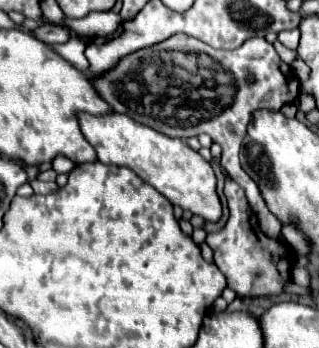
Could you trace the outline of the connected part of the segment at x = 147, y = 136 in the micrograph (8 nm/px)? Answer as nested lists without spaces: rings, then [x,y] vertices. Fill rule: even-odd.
[[[80,113],[80,129],[88,143],[96,149],[100,163],[114,163],[128,167],[138,173],[138,177],[162,193],[172,205],[200,215],[204,221],[216,223],[222,217],[222,205],[216,193],[216,177],[210,163],[194,149],[190,149],[182,139],[170,139],[132,121],[126,115],[112,113],[108,117],[94,117]]]

